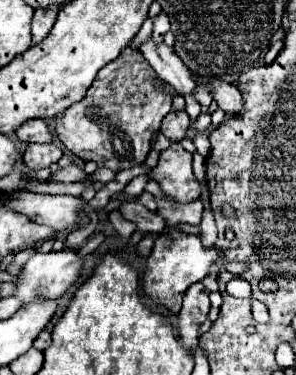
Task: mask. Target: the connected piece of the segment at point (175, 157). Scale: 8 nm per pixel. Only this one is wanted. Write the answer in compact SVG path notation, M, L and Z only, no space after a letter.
M172 143L160 153L160 161L150 171L150 177L160 183L162 193L170 201L190 203L200 199L200 183L192 173L192 153L180 143Z

